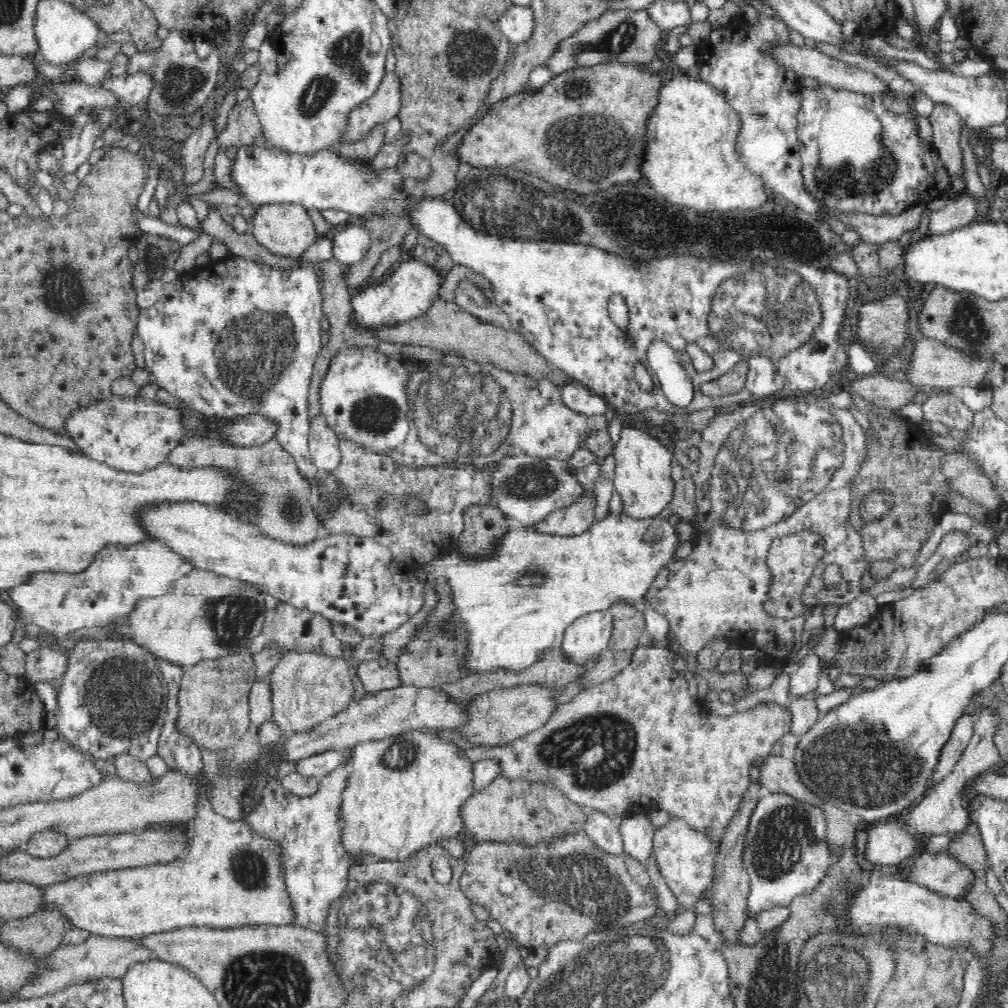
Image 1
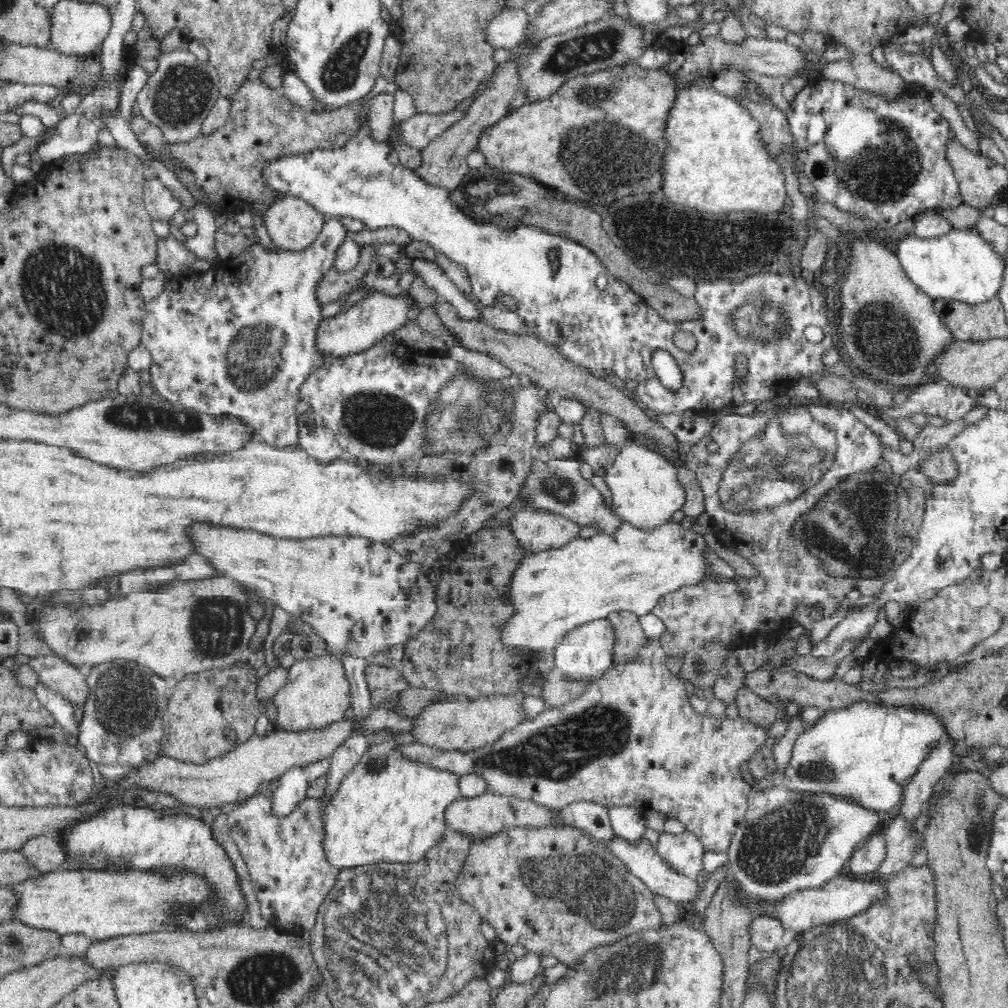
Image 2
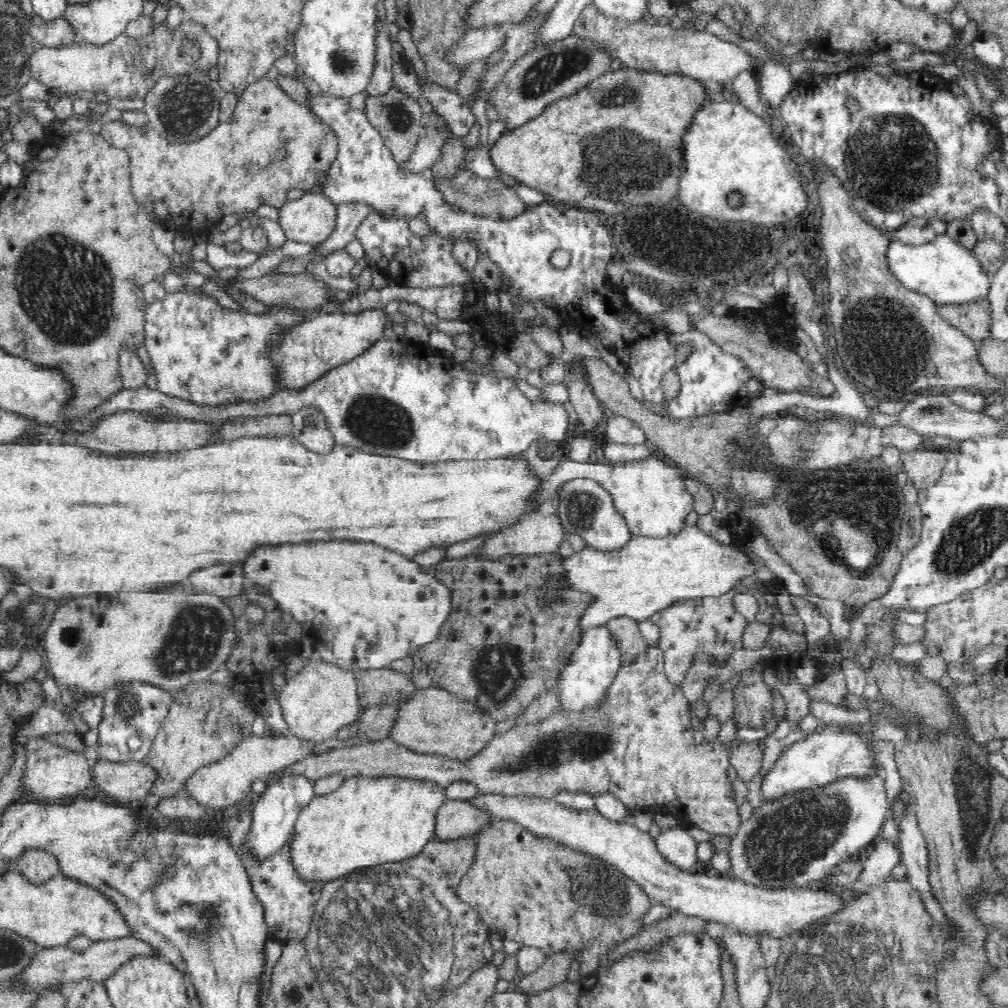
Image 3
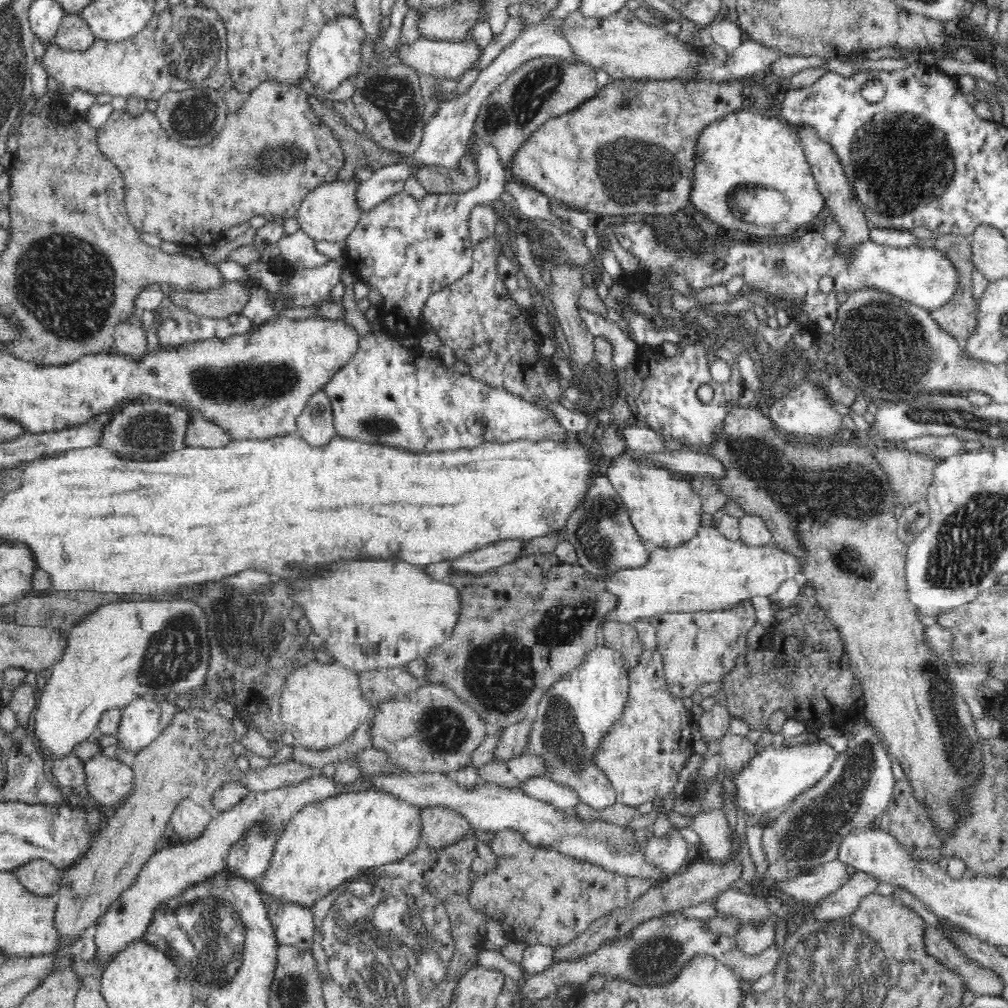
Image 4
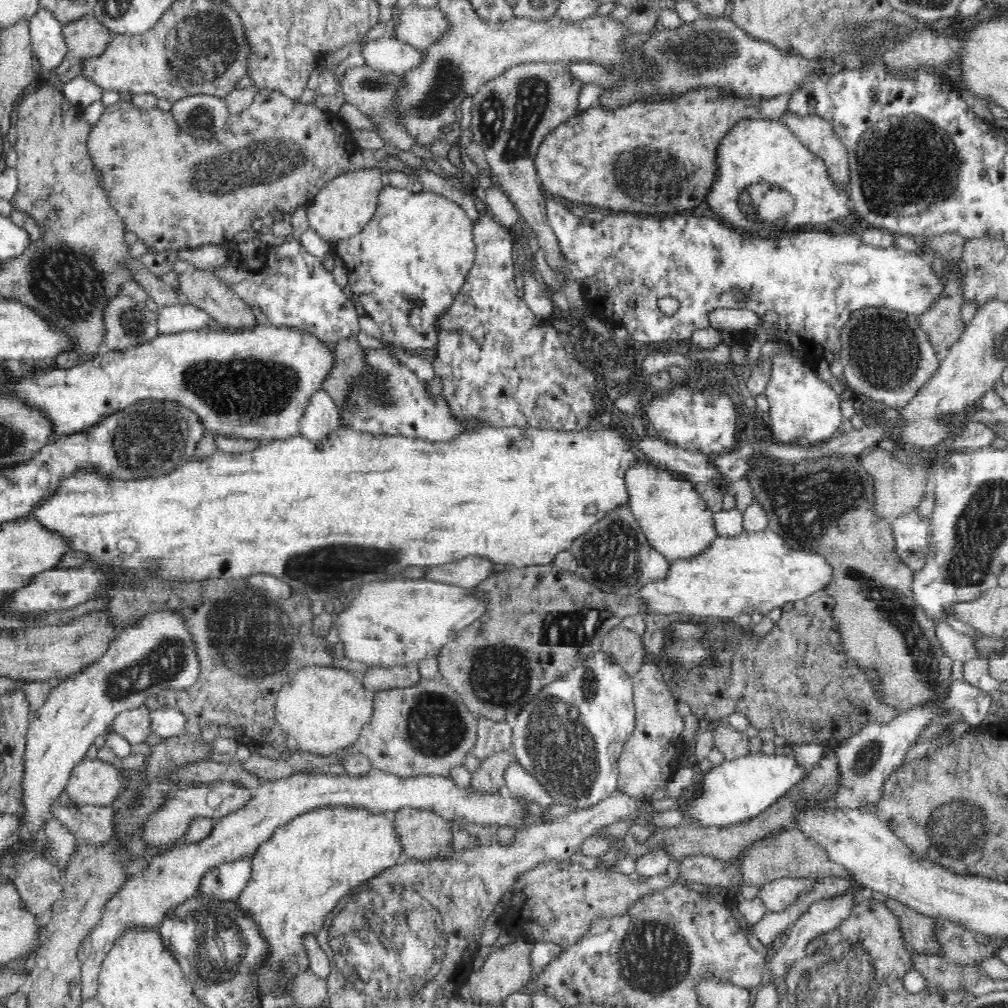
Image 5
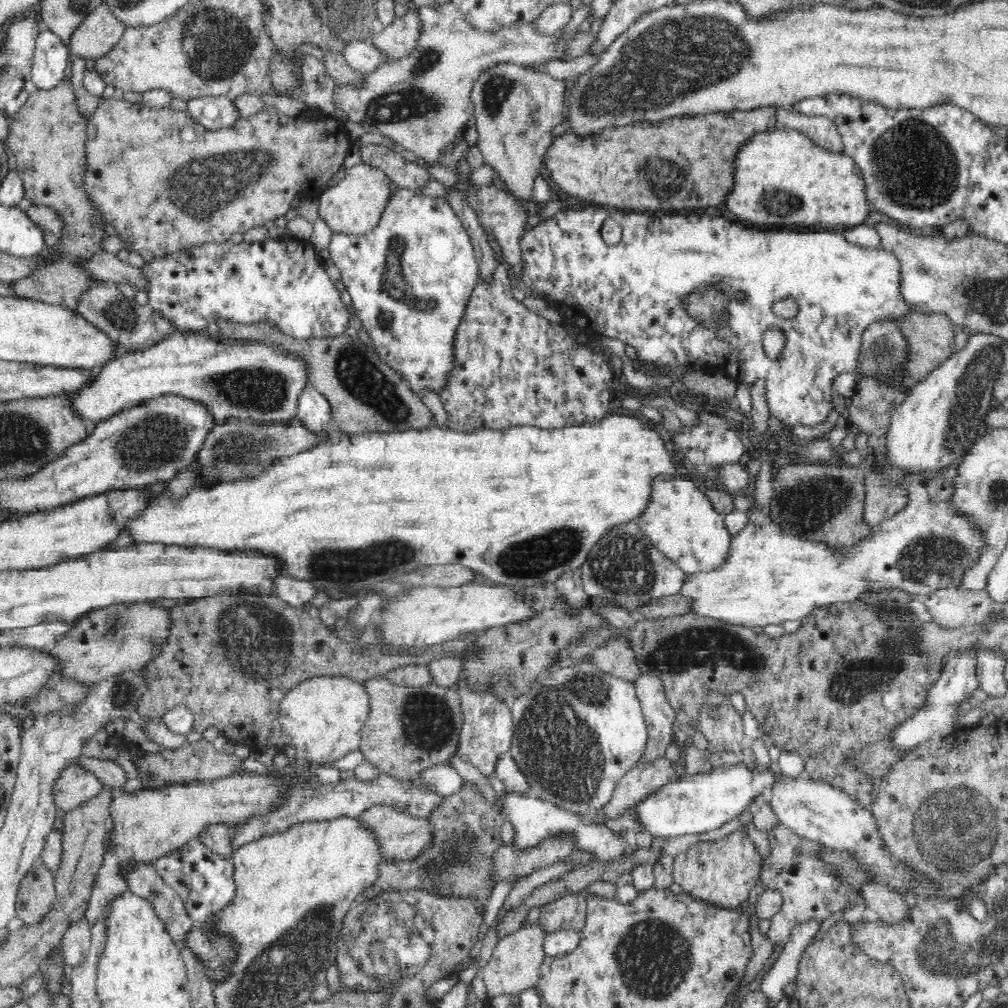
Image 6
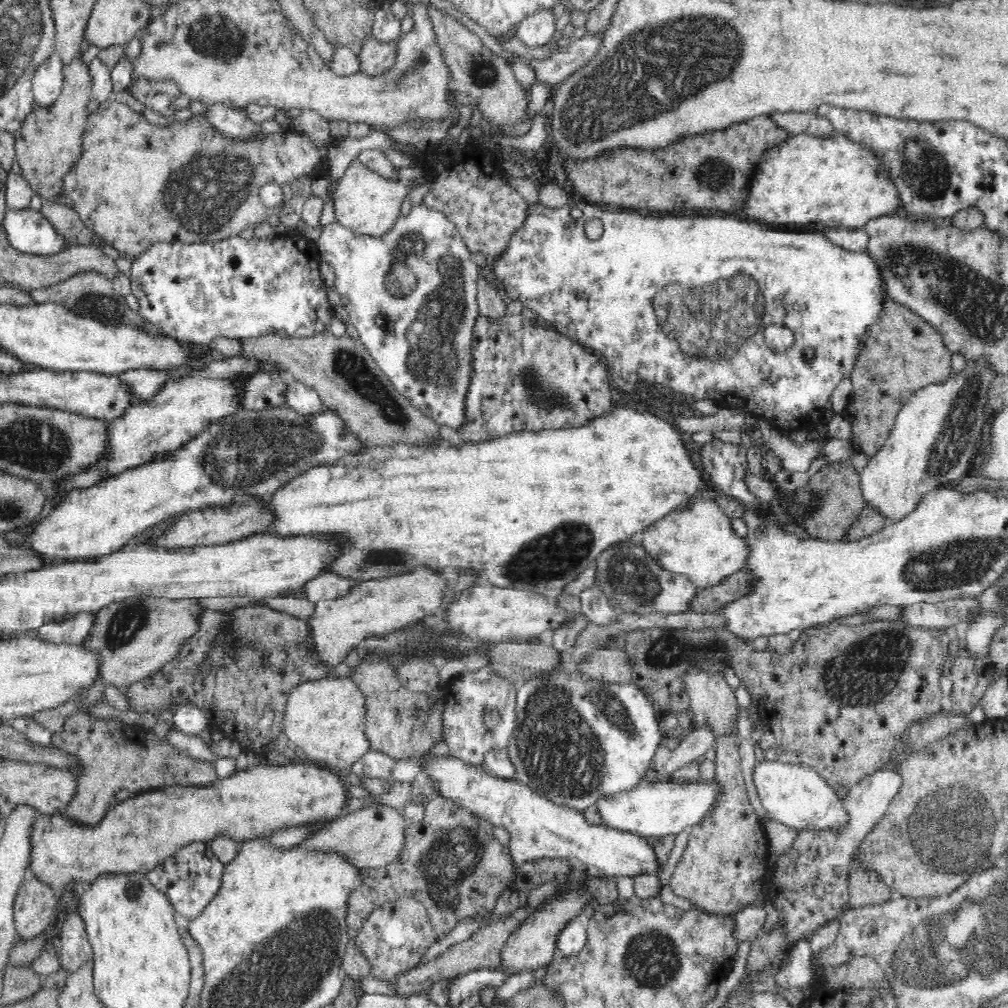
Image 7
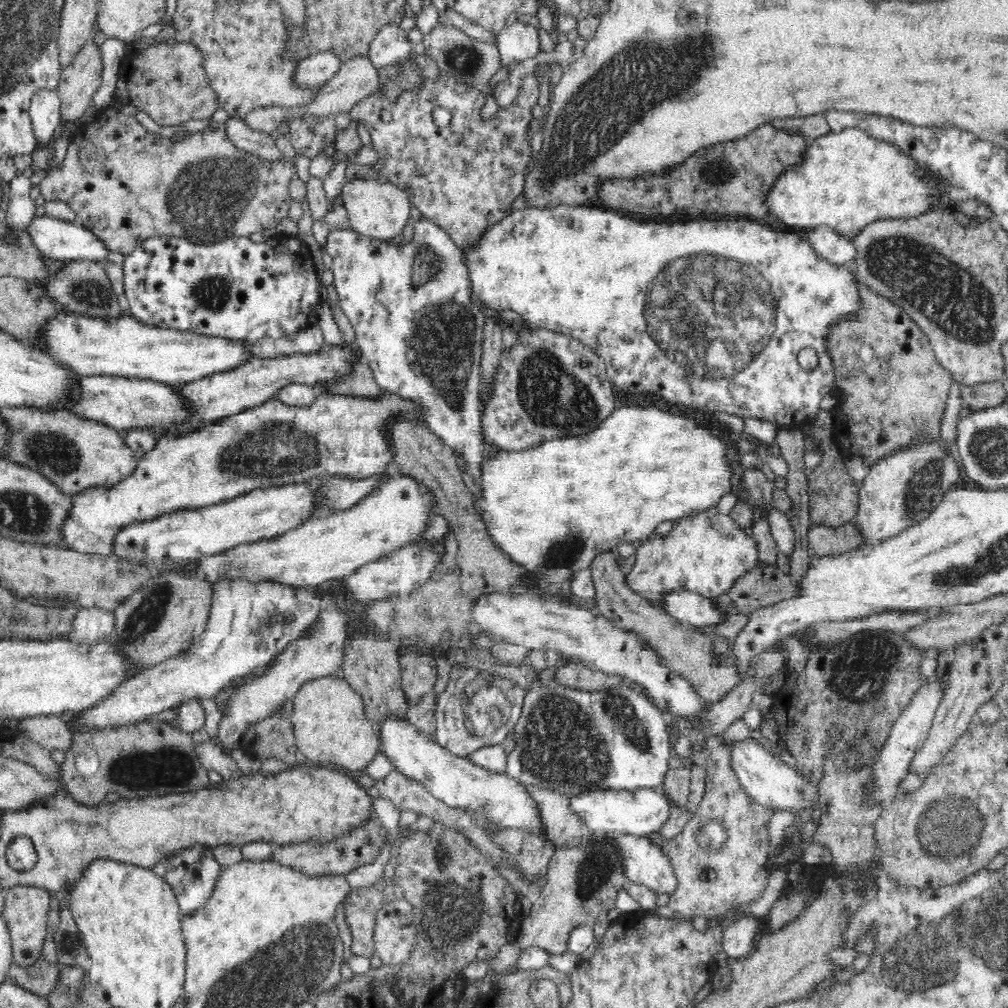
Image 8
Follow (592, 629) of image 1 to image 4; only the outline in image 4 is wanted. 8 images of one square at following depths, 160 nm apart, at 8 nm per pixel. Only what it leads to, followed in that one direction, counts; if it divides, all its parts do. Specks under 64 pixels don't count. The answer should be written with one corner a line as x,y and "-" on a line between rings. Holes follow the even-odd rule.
608,644
596,645
588,652
579,667
568,671
562,680
551,686
551,689
544,694
533,711
537,720
530,730
528,750
542,754
546,758
551,767
547,778
574,789
580,795
580,801
590,805
590,808
594,808
594,810
606,810
617,802
617,796
611,782
593,766
592,753
596,750
597,744
600,744
601,736
612,725
616,724
622,710
624,710
629,688
627,669
623,663
623,653
616,652
616,649

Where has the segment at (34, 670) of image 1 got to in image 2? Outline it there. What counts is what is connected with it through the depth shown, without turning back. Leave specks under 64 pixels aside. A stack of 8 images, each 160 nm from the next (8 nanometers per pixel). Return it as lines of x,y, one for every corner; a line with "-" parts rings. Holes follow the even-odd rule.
58,654
30,658
29,665
36,671
41,684
60,692
72,704
84,706
88,698
88,685
85,684
88,667
84,670
82,667
76,667

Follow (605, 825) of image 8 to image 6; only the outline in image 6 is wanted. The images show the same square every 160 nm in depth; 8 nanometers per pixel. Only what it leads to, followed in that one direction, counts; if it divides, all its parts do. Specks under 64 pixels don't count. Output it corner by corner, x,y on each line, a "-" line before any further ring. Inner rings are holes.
741,760
734,765
726,766
723,764
722,767
715,770
705,769
703,774
694,773
694,776
690,776
688,782
680,782
677,778
674,778
672,782
664,784
656,794
646,796
646,800
640,802
634,808
634,814
637,815
638,820
641,822
643,830
655,837
665,838
684,836
686,834
704,834
711,830
718,830
724,824
732,822
734,818
738,819
742,812
746,812
752,806
752,802
756,802
756,798
760,798
760,796
769,797
774,784
779,780
779,775
770,769
770,767
766,766
748,766

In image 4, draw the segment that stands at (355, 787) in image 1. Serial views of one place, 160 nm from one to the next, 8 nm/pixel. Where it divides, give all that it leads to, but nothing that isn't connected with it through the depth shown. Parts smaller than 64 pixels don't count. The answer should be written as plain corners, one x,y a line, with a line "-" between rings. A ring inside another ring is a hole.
366,787
357,791
342,791
335,795
306,804
301,808
276,842
269,867
257,881
262,894
271,892
279,897
310,907
320,897
326,896
333,888
348,879
362,874
372,874
374,867
395,863
408,856
422,845
423,807
406,803
391,792
376,787

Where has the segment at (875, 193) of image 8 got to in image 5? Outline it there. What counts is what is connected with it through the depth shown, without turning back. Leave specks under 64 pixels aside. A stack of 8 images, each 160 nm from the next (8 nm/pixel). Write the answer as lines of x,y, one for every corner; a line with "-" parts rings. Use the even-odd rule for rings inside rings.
743,118
733,124
720,138
715,148
715,179
704,201
708,208
722,220
732,224
738,232
754,230
754,224
740,224
738,214
739,196
742,190
760,180
772,182
788,190
794,198
794,212
788,218
790,230
804,224
840,222
849,216
850,193
840,192
832,184
822,161
814,156
781,119

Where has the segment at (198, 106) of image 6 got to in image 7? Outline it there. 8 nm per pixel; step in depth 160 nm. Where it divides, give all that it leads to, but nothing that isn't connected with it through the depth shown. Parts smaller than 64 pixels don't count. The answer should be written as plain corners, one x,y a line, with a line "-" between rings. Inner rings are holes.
224,103
206,105
206,112
202,115
208,124
226,136
237,139
247,139
264,133
260,125
253,124
243,108
232,107

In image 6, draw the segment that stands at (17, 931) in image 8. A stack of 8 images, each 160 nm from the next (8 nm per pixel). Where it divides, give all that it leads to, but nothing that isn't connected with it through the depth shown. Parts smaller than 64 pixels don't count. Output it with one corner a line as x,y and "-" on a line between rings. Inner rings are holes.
38,862
27,870
20,881
15,902
15,913
24,924
40,922
56,900
55,871

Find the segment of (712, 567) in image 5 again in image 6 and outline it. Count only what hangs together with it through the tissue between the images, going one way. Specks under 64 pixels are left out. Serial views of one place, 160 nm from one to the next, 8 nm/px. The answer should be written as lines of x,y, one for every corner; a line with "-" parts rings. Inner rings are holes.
910,476
908,482
905,482
905,485
909,487
909,500
908,504
906,504
906,508
892,517
885,518
880,525
874,528
870,539
864,540
858,547
853,547
851,552
844,552
843,555
840,555
839,552
833,552
831,548
824,543
810,543
809,541
800,540
795,536
786,534
778,524
772,522
772,518
769,515
769,507
766,507
760,512
752,510
749,513
750,519
748,524
729,540
730,544
728,545
728,552
724,562
720,564
719,567
708,572
685,574
683,583
680,585
679,591
676,594
687,599
691,612
699,614
700,616
723,620
733,625
744,625
753,628
756,626
780,625
781,622
786,619
798,621
801,619
801,616
806,616
814,607
821,607
831,602
838,601
854,602
854,600
860,596
860,593
864,591
879,591
880,588
900,587
916,597
925,599
934,594
936,590
940,590
940,588
952,589
952,584
956,584
959,581
957,577
961,575
963,568
968,566
969,562
973,560
973,557
977,556
977,549
980,548
980,544
983,544
983,542
981,542
981,538
977,536
975,528
973,528
967,520
953,514
953,511
949,510
947,502
928,501
928,493
926,493
926,490
924,490
922,486
918,486
918,480
916,480
916,478
911,478

